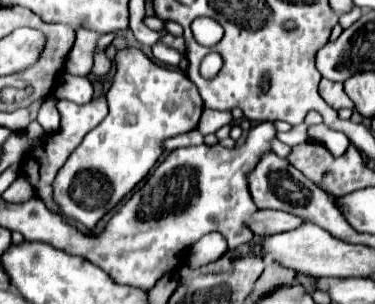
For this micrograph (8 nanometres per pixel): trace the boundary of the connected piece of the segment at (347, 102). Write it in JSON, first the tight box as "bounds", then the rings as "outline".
{"bounds":[319,78,353,110],"outline":[[[323,78],[321,84],[319,84],[319,94],[335,110],[339,110],[339,108],[353,108],[353,102],[345,94],[341,82],[329,82],[329,80]]]}

